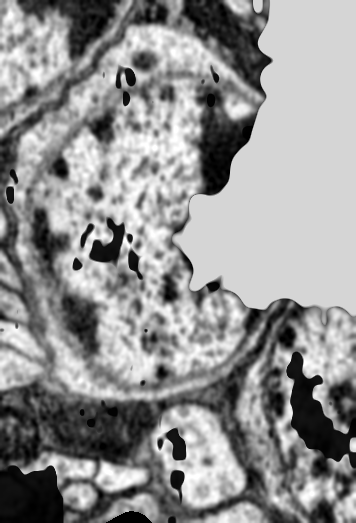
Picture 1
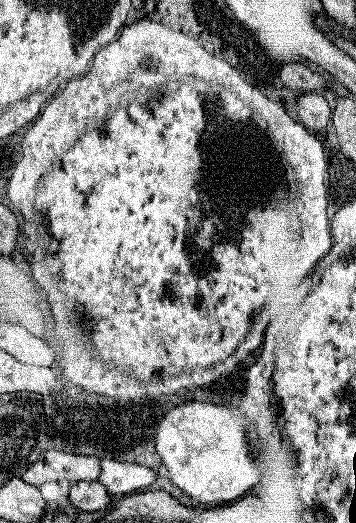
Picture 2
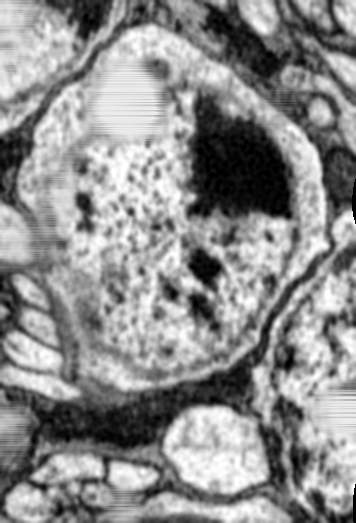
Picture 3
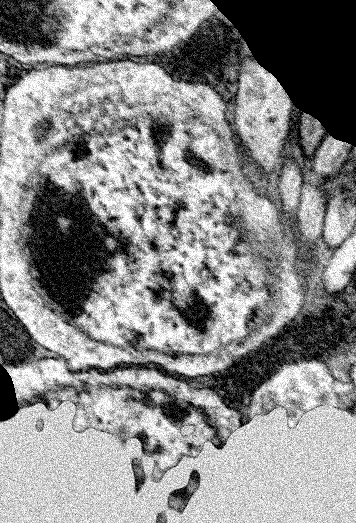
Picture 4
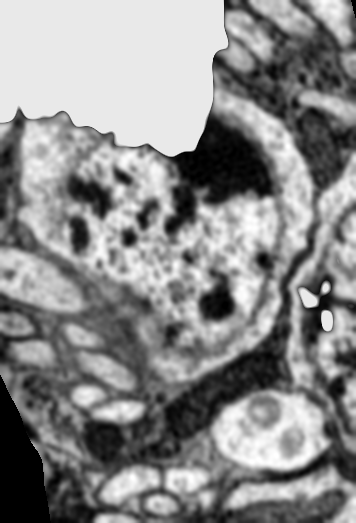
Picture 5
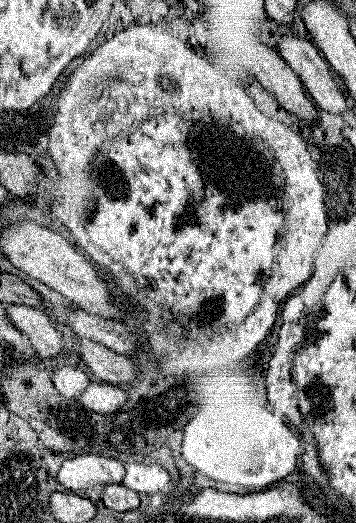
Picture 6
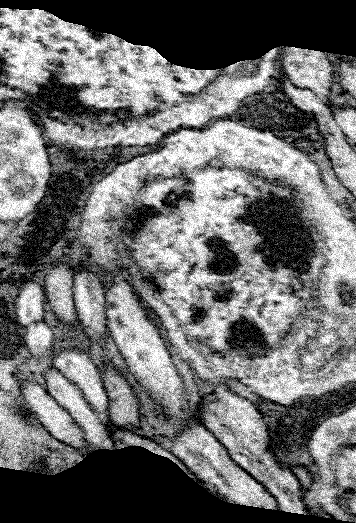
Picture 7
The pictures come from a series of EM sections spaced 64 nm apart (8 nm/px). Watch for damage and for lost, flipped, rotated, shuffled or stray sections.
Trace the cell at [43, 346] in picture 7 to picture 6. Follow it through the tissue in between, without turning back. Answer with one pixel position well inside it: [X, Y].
[71, 382]

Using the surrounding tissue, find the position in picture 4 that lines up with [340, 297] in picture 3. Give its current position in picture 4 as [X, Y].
[103, 410]

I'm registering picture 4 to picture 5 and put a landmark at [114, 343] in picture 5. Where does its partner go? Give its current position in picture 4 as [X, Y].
[278, 241]

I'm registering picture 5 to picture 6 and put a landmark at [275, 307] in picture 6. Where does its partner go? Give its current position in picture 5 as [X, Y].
[282, 285]

